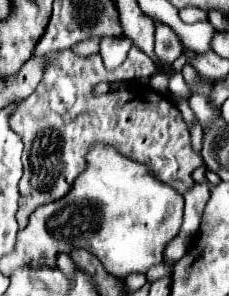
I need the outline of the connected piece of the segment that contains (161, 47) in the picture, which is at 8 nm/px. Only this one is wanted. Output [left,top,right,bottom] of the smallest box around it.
[154,23,184,65]

